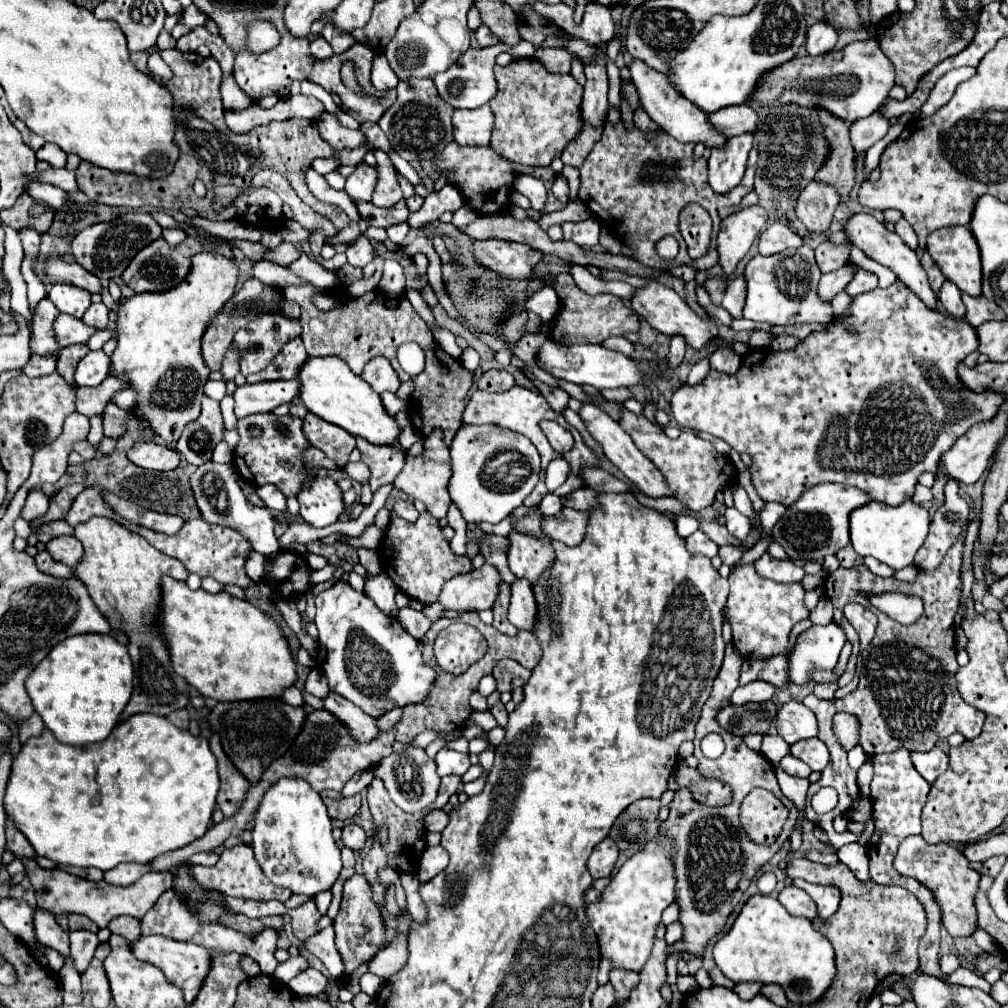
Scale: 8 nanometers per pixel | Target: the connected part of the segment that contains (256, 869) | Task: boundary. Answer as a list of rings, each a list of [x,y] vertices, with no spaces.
[[[245,843],[225,848],[215,866],[194,865],[189,870],[189,874],[205,890],[215,890],[225,896],[247,898],[247,900],[279,900],[279,902],[285,902],[291,898],[291,892],[287,888],[279,888],[273,882],[269,882],[269,878],[261,872],[261,866],[255,860],[253,848]]]

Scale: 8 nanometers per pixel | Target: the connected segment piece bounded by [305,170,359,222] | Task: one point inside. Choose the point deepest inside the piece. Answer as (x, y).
(317, 184)

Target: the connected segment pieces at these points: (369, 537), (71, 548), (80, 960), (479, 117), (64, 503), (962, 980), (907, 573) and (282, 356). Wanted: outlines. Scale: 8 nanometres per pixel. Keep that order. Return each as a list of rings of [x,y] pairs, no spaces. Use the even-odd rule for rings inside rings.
[[[369,526],[363,536],[359,536],[359,538],[347,538],[347,540],[349,540],[349,546],[353,550],[357,550],[361,546],[365,546],[365,548],[377,548],[379,542],[381,542],[381,538],[383,538],[383,532],[379,532],[375,526]]]
[[[59,536],[47,544],[47,552],[57,560],[75,570],[83,558],[83,544],[75,536]]]
[[[75,930],[75,932],[69,932],[69,956],[73,960],[73,966],[79,974],[83,974],[91,960],[93,960],[93,954],[97,950],[97,946],[101,944],[97,934],[93,932],[87,932],[87,930]]]
[[[489,104],[475,110],[453,112],[453,138],[461,146],[487,146],[493,128],[493,112]]]
[[[71,484],[71,486],[63,488],[63,490],[59,490],[55,496],[51,496],[51,504],[49,504],[47,514],[31,522],[31,536],[29,536],[29,544],[31,544],[31,546],[35,546],[35,544],[39,542],[37,536],[35,536],[37,528],[41,528],[43,524],[49,524],[49,522],[53,522],[53,520],[65,520],[69,508],[71,508],[71,504],[73,504],[73,500],[75,500],[77,494],[83,492],[83,490],[85,490],[85,486],[81,486],[81,484]]]
[[[955,970],[949,978],[947,978],[949,984],[959,984],[959,986],[975,986],[975,988],[981,988],[985,992],[991,990],[991,984],[977,972],[973,970]]]
[[[911,565],[895,571],[893,577],[900,581],[913,582],[916,580],[918,573],[919,569],[916,566]]]
[[[301,338],[291,340],[273,360],[273,364],[269,364],[269,368],[265,368],[259,374],[249,374],[247,382],[261,382],[261,380],[291,380],[299,374],[301,366],[309,360],[309,354],[301,342]]]

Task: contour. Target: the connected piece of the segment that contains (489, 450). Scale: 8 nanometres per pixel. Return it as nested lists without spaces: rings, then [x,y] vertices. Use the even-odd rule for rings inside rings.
[[[461,426],[451,444],[451,464],[453,476],[449,482],[451,500],[461,510],[467,524],[499,524],[515,508],[523,504],[523,500],[531,494],[539,478],[539,452],[537,448],[521,434],[509,432],[499,426]],[[499,452],[519,452],[523,462],[507,466],[507,474],[483,474],[485,464],[493,460]]]

